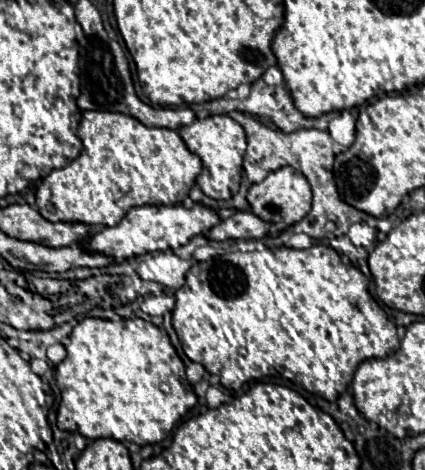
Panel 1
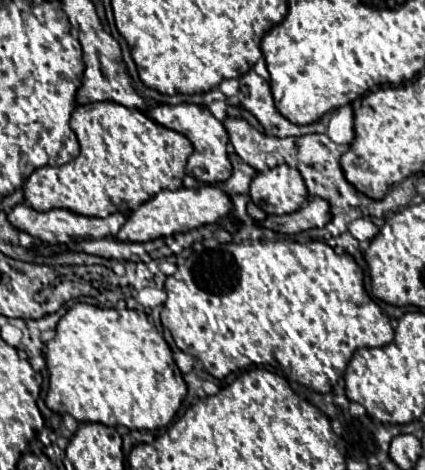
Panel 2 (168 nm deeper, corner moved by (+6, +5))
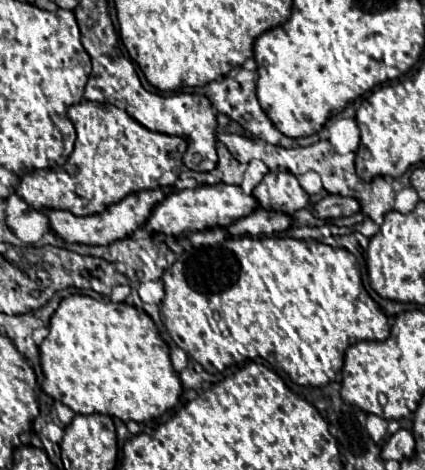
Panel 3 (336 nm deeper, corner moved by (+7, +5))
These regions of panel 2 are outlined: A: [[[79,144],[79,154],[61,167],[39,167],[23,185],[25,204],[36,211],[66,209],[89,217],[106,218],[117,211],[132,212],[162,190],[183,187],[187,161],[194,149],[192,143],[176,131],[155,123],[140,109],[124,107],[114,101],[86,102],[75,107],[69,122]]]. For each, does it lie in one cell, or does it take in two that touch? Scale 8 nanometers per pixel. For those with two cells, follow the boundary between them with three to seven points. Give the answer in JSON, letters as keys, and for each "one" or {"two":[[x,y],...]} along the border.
{"A":"one"}

